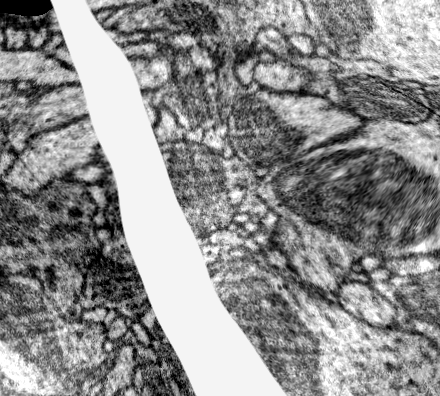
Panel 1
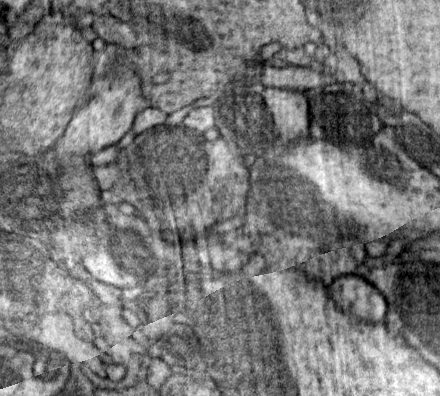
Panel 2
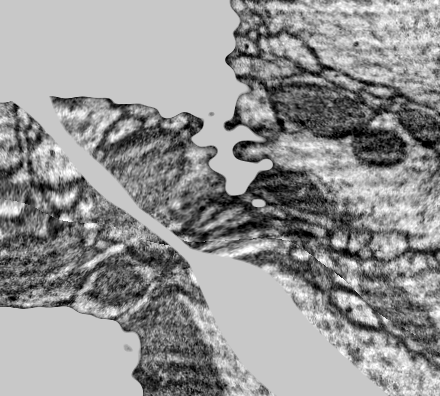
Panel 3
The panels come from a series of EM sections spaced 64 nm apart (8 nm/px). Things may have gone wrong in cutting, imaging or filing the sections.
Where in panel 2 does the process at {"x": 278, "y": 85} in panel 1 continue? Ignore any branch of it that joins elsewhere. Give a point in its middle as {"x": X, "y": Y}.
{"x": 285, "y": 78}

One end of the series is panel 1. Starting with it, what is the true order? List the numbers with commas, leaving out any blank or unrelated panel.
1, 2, 3

